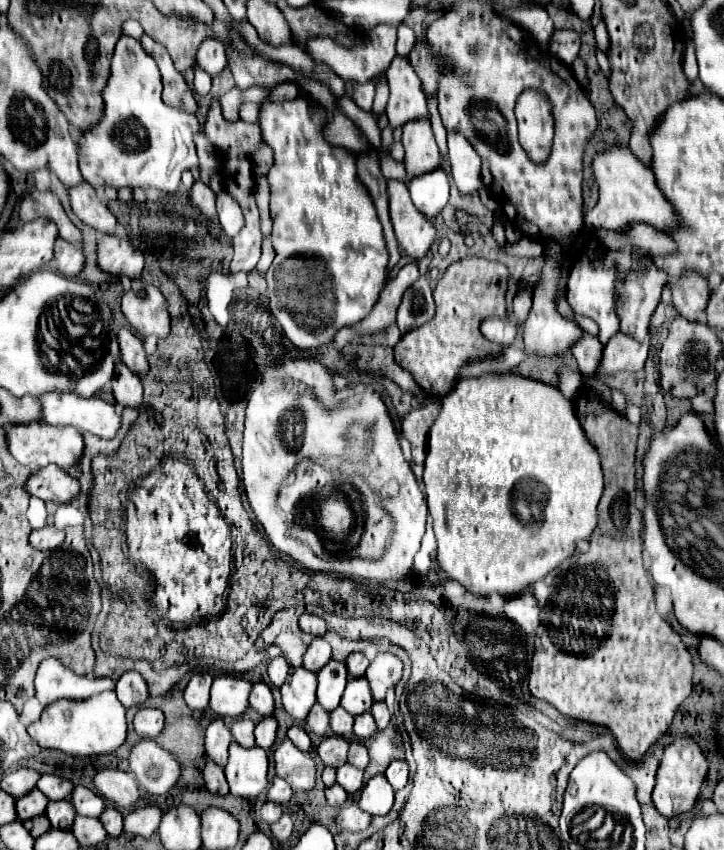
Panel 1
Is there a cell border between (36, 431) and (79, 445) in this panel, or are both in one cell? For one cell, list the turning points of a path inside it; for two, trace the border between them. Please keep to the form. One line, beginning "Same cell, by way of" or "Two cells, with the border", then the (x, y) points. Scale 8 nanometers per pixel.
Same cell, by way of (57, 438)

